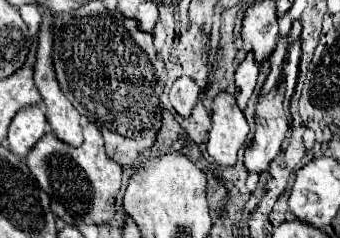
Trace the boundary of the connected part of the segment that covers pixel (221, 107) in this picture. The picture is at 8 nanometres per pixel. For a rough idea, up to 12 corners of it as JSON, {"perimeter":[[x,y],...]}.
{"perimeter":[[233,94],[213,100],[207,152],[235,166],[249,124]]}

